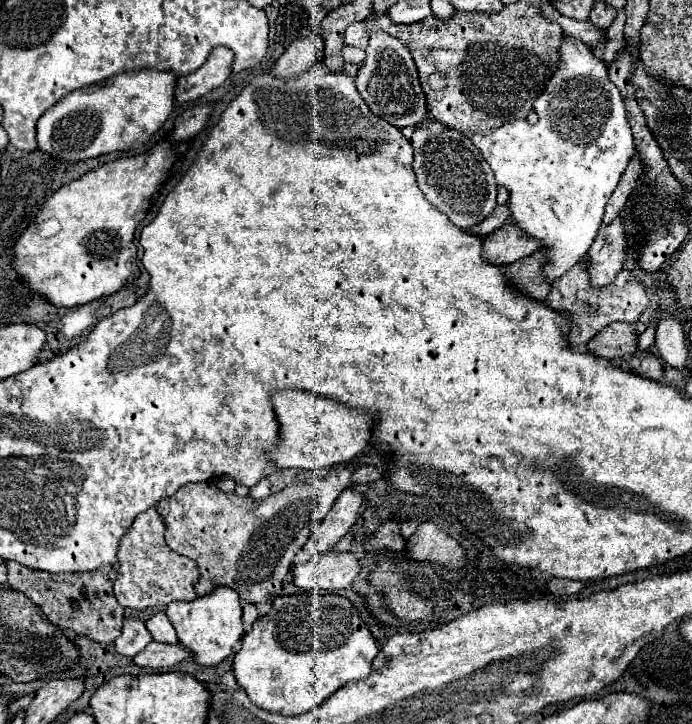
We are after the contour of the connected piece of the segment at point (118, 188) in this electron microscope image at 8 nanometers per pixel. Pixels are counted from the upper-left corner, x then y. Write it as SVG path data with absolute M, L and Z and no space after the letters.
M162 139L142 155L106 163L82 175L80 179L64 185L42 205L32 225L16 241L12 267L34 291L44 295L56 307L84 305L94 299L108 297L126 285L136 285L140 271L136 265L134 231L138 223L146 217L150 197L168 179L174 161L176 161L176 153L172 141Z

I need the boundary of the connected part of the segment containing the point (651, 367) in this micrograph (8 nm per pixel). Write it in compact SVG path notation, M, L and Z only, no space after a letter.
M642 351L638 353L638 357L632 357L628 359L628 365L634 373L638 375L644 375L648 379L656 379L656 381L662 381L664 377L664 367L660 363L660 357L652 355L650 351L644 351L644 357L642 357Z

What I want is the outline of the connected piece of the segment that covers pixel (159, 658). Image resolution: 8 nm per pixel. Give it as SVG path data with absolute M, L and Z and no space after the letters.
M152 641L144 651L140 651L136 657L134 657L134 663L140 665L140 667L154 667L154 669L162 669L162 667L174 667L176 663L188 659L192 653L176 643L176 645L170 645L170 643L158 643L158 641Z

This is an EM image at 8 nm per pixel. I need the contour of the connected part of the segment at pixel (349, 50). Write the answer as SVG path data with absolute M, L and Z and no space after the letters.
M344 47L344 61L346 63L352 63L352 65L360 65L364 61L364 51L362 49L356 49L356 47Z

